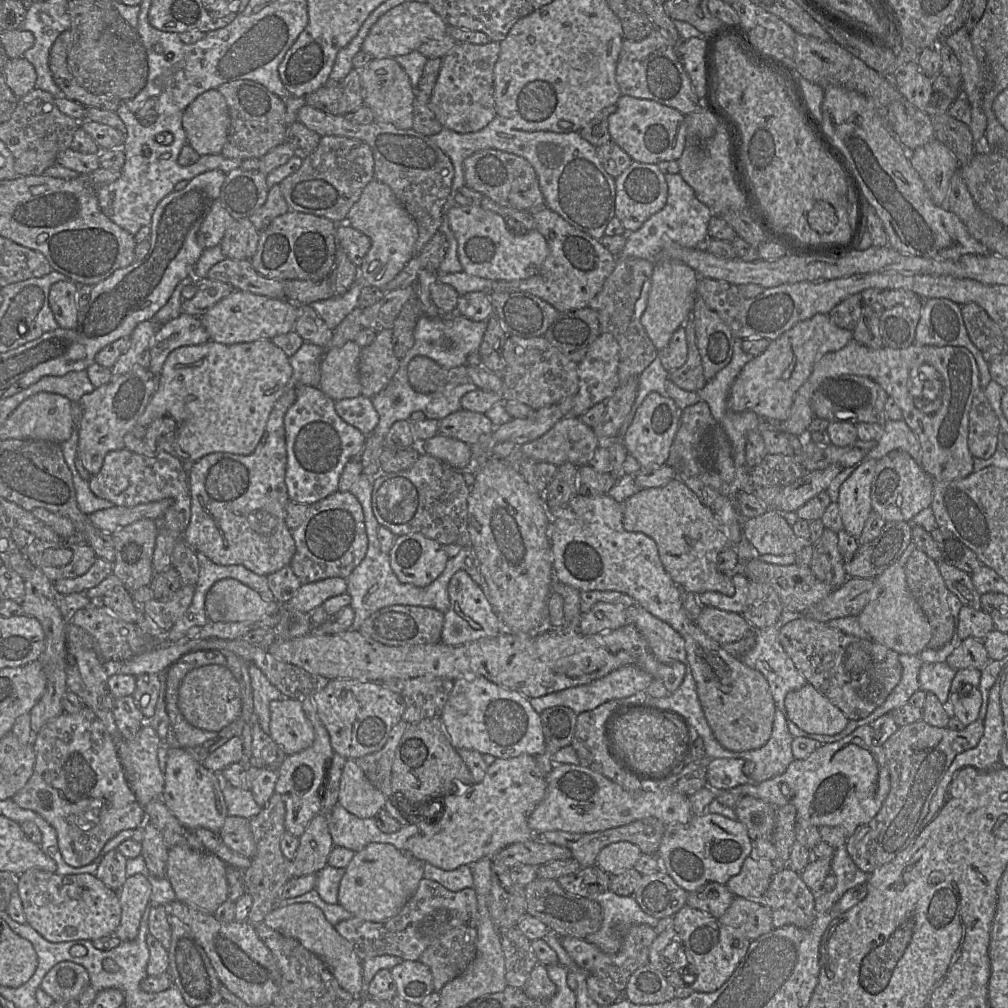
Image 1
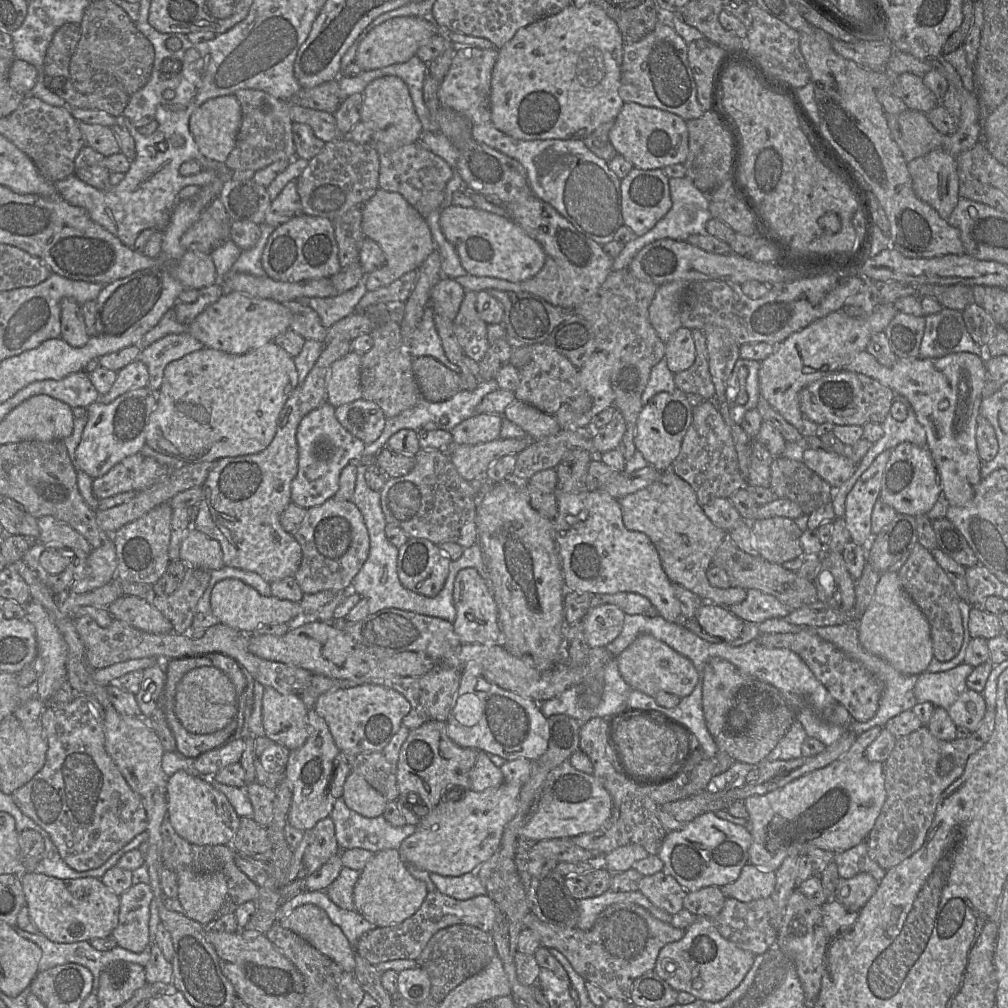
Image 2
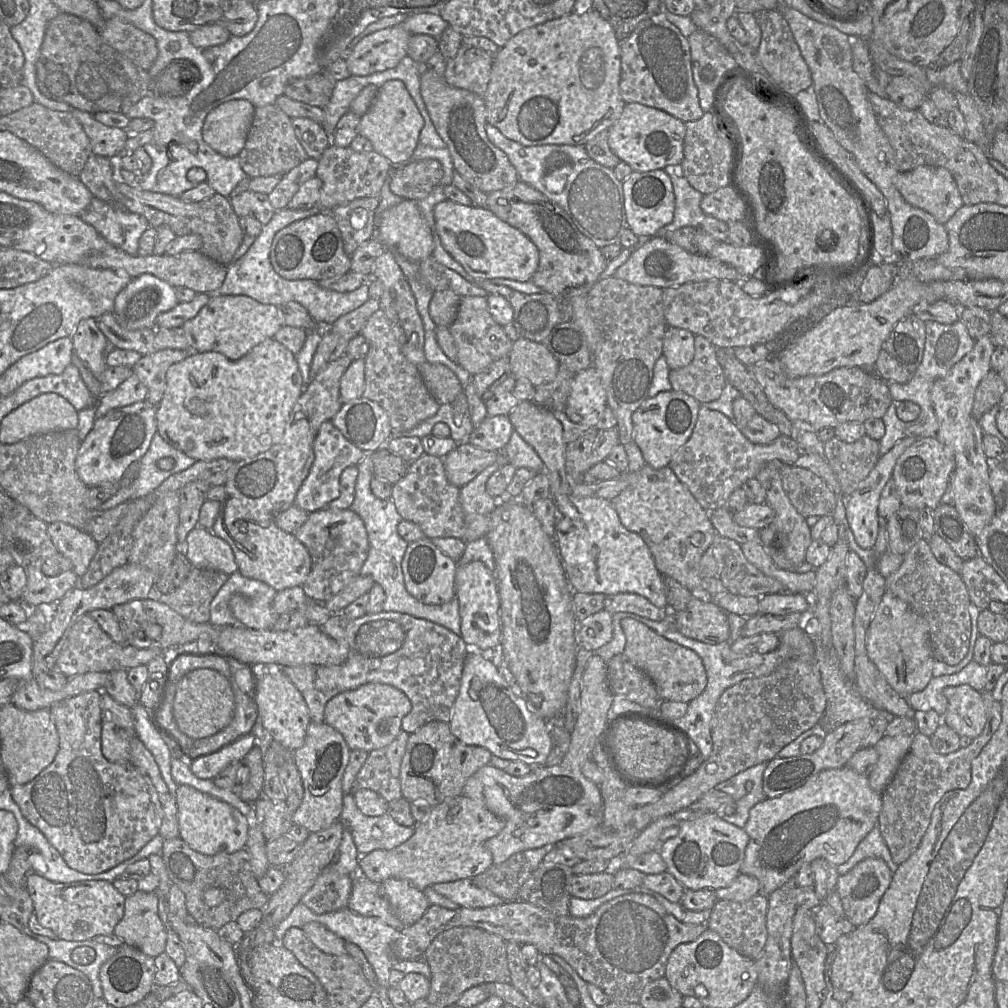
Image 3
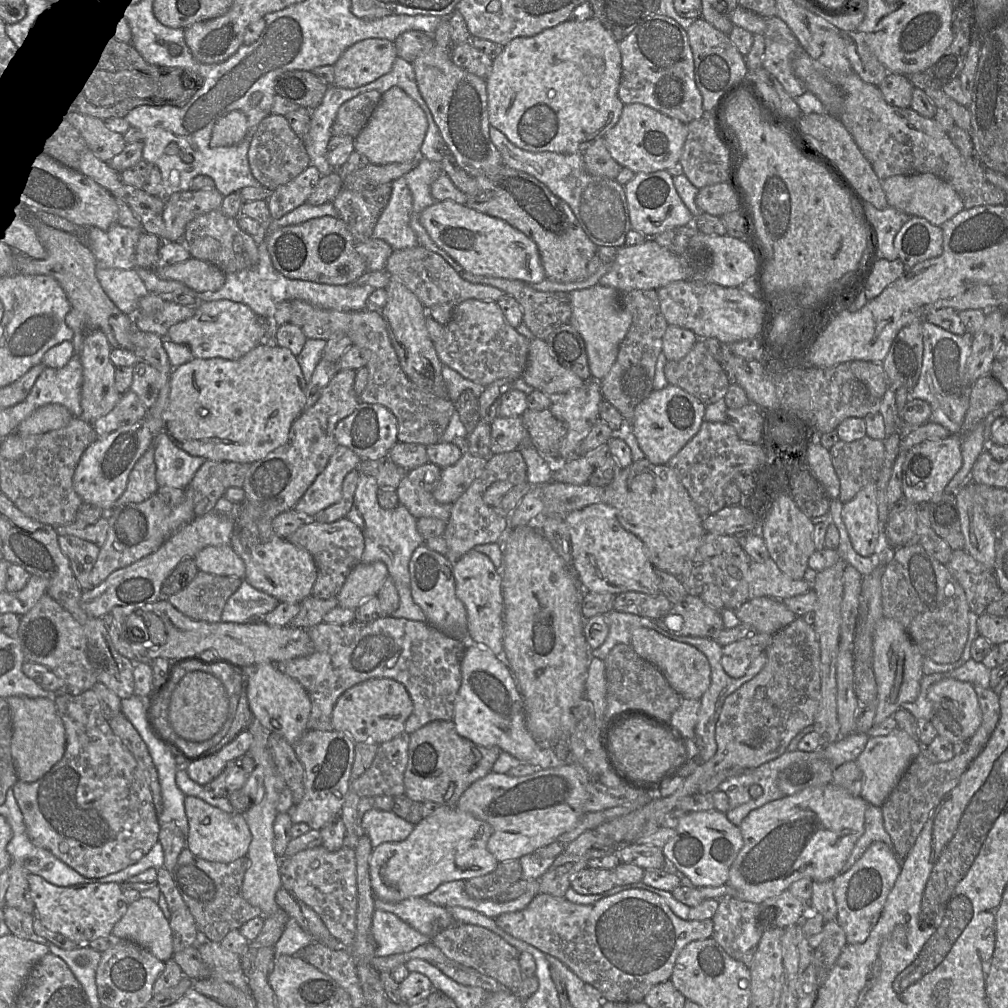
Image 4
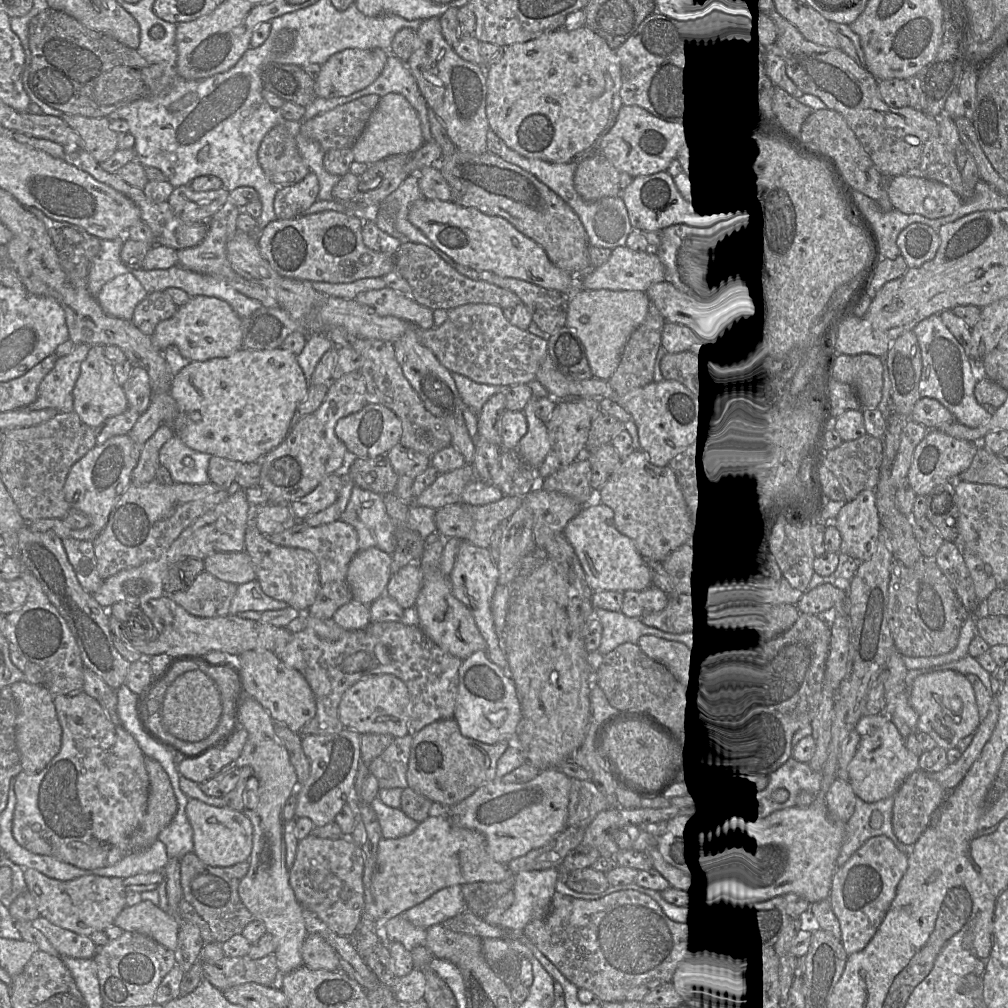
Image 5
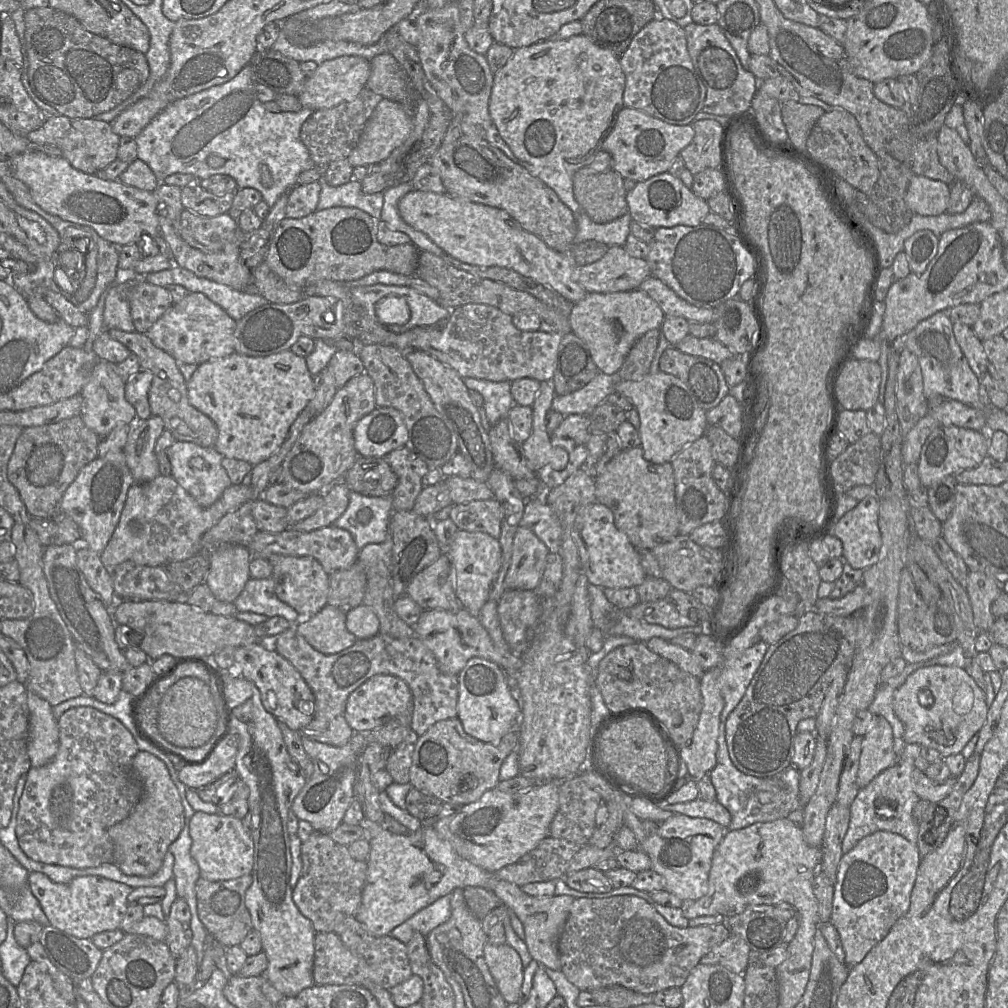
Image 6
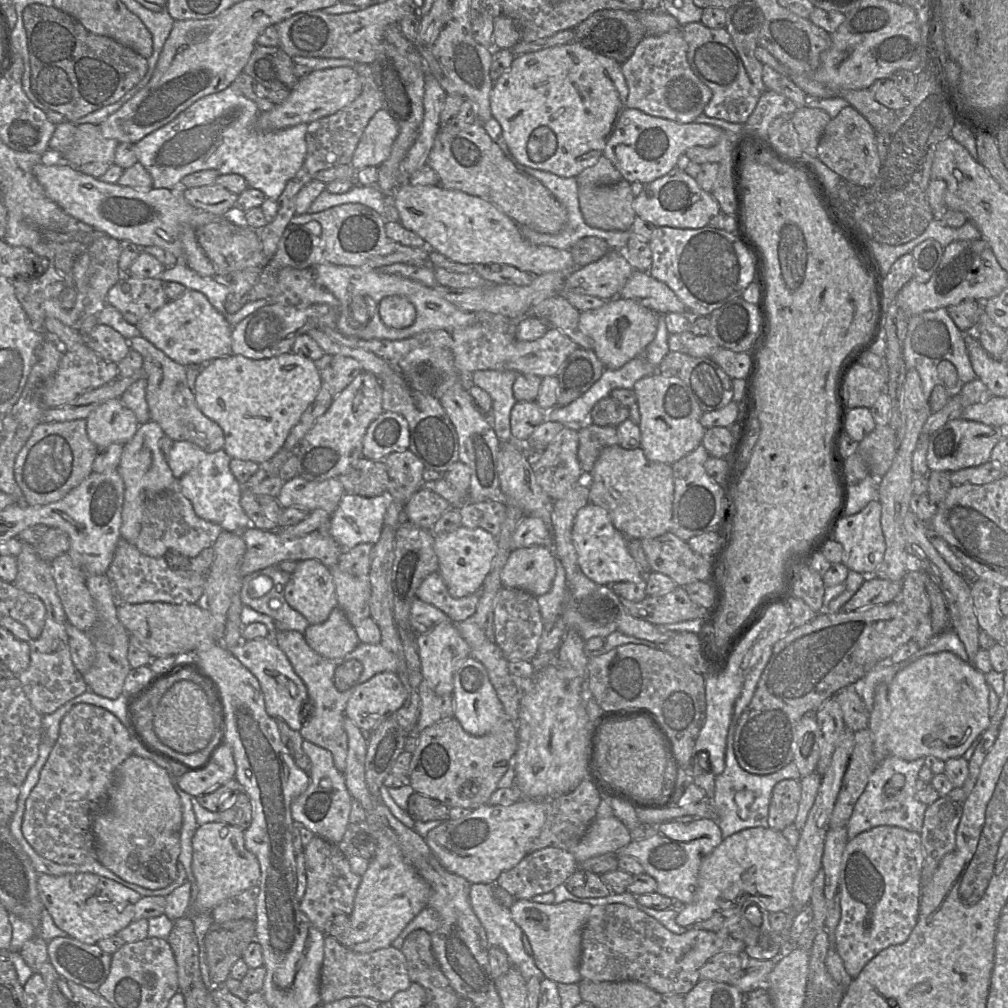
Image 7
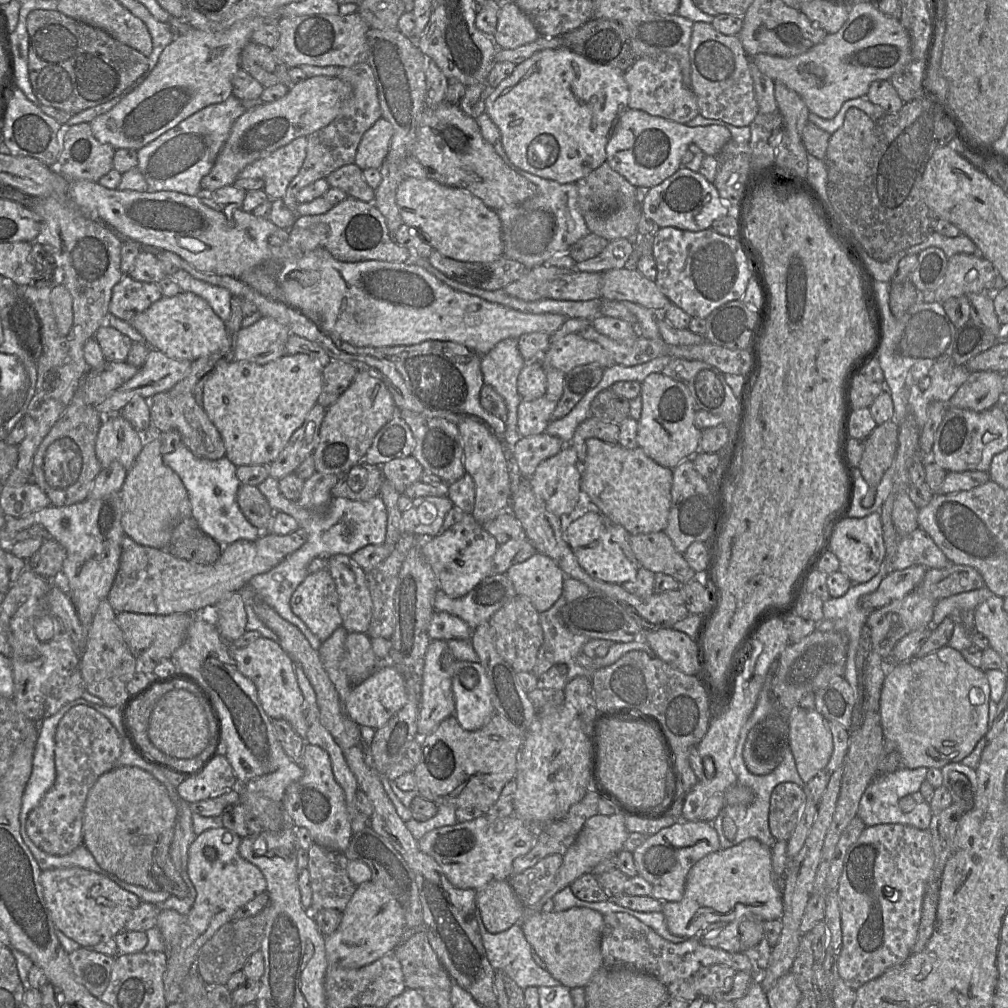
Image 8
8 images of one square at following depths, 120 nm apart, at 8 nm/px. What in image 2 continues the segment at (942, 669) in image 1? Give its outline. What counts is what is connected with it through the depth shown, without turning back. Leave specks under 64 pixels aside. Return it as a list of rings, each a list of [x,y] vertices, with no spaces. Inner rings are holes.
[[[961,663],[944,672],[923,672],[914,687],[917,703],[930,702],[935,707],[948,710],[959,695],[968,689],[966,680],[973,670],[973,666]]]

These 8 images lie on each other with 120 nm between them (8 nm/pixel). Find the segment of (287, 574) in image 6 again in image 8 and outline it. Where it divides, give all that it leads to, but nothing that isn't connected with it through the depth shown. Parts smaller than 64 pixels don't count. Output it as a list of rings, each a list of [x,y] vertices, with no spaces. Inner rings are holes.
[[[328,570],[309,573],[292,594],[290,606],[321,642],[342,626],[336,584]]]

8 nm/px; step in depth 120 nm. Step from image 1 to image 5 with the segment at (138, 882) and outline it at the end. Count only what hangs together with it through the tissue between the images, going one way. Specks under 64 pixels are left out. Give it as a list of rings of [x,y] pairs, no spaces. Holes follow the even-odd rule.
[[[142,900],[137,905],[126,906],[114,926],[123,933],[135,932],[147,936],[168,950],[176,949],[179,922],[149,901]]]

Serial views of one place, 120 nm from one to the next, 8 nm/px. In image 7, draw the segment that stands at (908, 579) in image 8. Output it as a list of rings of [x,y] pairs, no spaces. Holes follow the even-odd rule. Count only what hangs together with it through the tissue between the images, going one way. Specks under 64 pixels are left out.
[[[880,578],[866,580],[841,611],[850,612],[892,601],[900,601],[902,581],[889,581]]]

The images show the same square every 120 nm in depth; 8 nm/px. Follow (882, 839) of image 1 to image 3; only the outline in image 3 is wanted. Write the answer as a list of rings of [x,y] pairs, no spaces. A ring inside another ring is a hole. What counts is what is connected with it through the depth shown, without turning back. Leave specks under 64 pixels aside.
[[[984,690],[981,694],[987,715],[986,724],[982,733],[974,738],[968,746],[960,747],[958,750],[948,754],[940,754],[932,747],[930,737],[916,732],[912,736],[912,743],[909,751],[900,763],[892,780],[882,793],[882,808],[879,814],[878,824],[884,842],[890,851],[892,860],[898,865],[905,862],[920,845],[920,842],[931,822],[933,810],[942,796],[949,791],[966,788],[970,784],[972,761],[980,754],[985,745],[990,741],[1001,723],[1001,702],[994,698],[990,691]]]

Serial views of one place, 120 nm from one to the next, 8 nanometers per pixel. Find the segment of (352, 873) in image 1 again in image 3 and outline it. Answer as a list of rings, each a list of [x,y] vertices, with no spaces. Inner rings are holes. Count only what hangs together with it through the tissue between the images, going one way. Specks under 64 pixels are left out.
[[[389,878],[380,887],[393,913],[405,926],[417,922],[430,905],[424,892],[405,880]]]

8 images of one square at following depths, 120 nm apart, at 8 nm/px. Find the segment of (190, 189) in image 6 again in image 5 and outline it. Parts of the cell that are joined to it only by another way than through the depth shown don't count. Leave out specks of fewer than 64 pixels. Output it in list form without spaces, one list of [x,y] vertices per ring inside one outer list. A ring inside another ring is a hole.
[[[182,185],[173,190],[167,202],[183,222],[196,223],[209,221],[229,199],[225,188],[197,192],[190,185]]]

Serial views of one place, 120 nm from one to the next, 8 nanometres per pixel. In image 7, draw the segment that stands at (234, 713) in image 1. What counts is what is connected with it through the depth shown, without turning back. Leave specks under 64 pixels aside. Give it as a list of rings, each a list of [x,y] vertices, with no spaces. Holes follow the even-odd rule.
[[[181,680],[169,687],[159,700],[153,726],[163,744],[177,752],[191,754],[202,750],[212,740],[216,717],[202,686],[190,680]]]

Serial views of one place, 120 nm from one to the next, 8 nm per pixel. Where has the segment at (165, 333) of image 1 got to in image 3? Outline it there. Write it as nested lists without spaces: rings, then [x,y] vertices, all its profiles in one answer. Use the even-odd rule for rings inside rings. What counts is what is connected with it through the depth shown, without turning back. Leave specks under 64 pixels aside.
[[[162,349],[142,356],[132,367],[148,390],[147,402],[157,407],[163,398],[168,368],[193,353],[192,350]]]

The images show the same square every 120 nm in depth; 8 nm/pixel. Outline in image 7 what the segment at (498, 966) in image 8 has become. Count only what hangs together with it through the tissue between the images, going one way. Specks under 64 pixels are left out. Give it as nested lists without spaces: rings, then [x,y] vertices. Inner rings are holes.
[[[473,883],[469,890],[471,907],[486,931],[488,944],[502,948],[508,956],[510,966],[516,967],[526,981],[531,977],[537,977],[541,981],[545,976],[535,964],[533,957],[527,954],[521,939],[523,932],[513,920],[510,909],[494,899],[494,886],[495,883]]]

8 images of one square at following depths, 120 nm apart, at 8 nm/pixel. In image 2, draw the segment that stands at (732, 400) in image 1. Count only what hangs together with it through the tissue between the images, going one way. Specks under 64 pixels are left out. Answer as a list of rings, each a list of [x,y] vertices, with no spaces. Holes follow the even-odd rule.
[[[892,303],[880,304],[867,317],[850,317],[835,311],[816,319],[805,328],[774,345],[774,351],[760,363],[758,378],[760,395],[802,435],[807,421],[800,410],[800,391],[823,376],[843,370],[856,354],[866,351],[871,337],[884,332],[898,310]]]

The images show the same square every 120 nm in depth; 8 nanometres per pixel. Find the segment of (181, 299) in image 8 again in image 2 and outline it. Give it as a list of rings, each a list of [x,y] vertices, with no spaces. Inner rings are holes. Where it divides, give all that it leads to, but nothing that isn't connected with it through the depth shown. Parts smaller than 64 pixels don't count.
[[[226,291],[216,302],[206,307],[187,327],[187,332],[204,347],[228,354],[244,354],[275,340],[290,329],[291,312],[285,304],[271,299]]]

